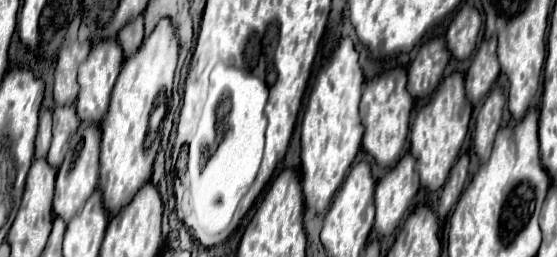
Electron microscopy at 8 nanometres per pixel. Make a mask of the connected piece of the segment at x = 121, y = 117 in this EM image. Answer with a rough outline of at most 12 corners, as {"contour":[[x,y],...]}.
{"contour":[[160,20],[124,60],[102,122],[100,192],[118,212],[148,182],[150,112],[179,41]]}

